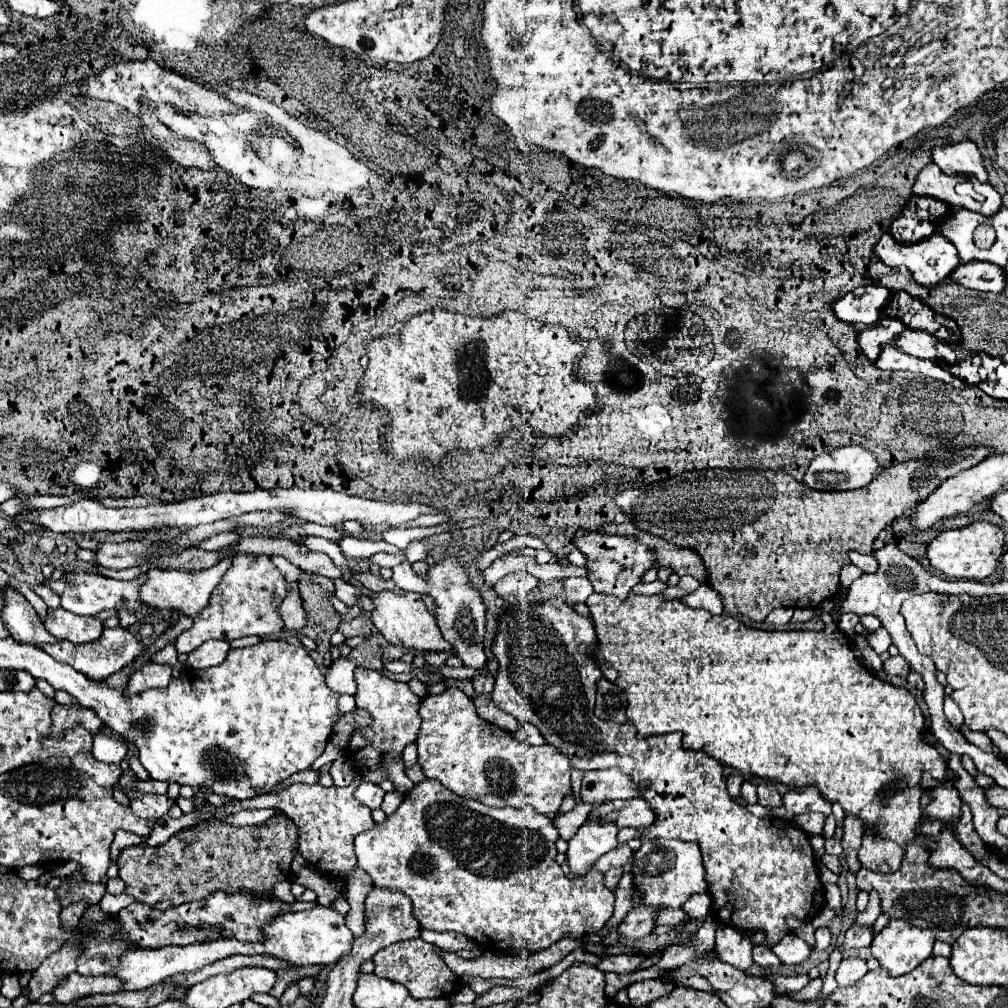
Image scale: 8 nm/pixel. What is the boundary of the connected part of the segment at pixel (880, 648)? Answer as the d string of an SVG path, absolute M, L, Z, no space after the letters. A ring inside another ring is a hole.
M880 626L878 630L874 630L874 632L864 632L864 638L866 638L868 644L874 648L876 654L882 654L882 652L888 650L888 646L892 644L890 636L886 634L886 630L884 630L882 626Z

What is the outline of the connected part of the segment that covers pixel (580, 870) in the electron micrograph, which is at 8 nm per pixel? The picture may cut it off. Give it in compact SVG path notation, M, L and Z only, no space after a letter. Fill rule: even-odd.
M584 822L576 836L568 842L568 866L574 876L584 876L590 872L594 862L618 846L616 842L618 826L614 822Z

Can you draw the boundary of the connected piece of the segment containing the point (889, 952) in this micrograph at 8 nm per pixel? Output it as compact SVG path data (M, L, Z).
M890 920L886 928L872 940L872 956L890 976L902 976L932 956L934 938L908 922Z

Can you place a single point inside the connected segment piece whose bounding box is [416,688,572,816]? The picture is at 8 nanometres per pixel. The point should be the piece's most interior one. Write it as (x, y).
(474, 758)

